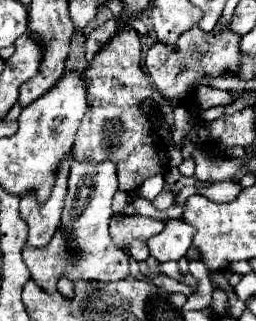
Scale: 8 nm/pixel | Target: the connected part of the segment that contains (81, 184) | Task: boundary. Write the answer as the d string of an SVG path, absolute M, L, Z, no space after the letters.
M112 160L104 162L72 162L70 166L70 180L68 180L68 196L64 202L62 222L60 226L66 228L66 236L70 248L74 250L78 266L70 266L58 282L58 292L64 296L72 296L72 288L76 280L122 280L130 276L130 262L132 256L118 250L112 244L108 234L108 220L112 216L112 196L118 190L118 176L116 164Z

